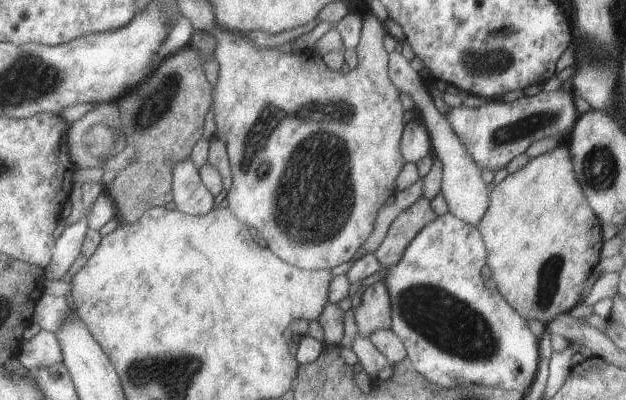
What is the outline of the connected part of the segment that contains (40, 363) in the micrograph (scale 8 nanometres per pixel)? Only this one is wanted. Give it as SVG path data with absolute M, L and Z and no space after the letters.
M41 329L31 340L24 341L19 358L28 370L42 369L61 364L63 354L55 333Z

